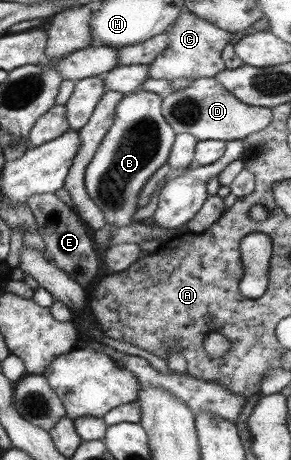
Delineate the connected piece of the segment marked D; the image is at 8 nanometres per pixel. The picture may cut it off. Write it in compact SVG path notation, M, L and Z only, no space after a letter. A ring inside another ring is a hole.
M214 77L195 78L185 89L170 91L162 98L160 112L174 134L188 133L195 137L197 142L242 140L265 128L273 119L271 108L245 105L217 83Z

